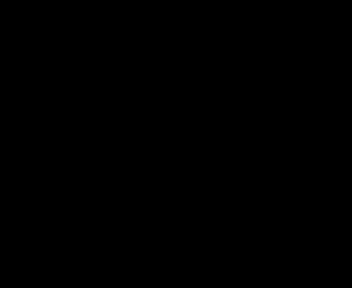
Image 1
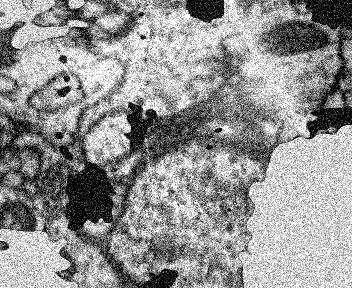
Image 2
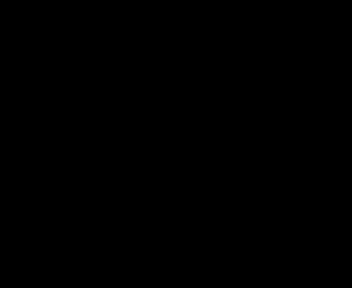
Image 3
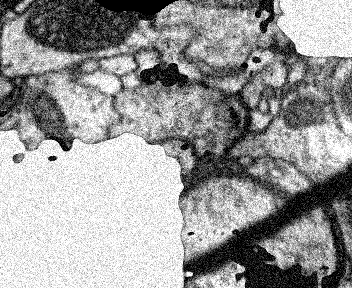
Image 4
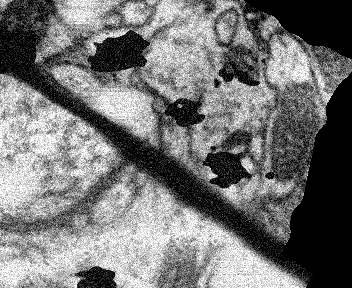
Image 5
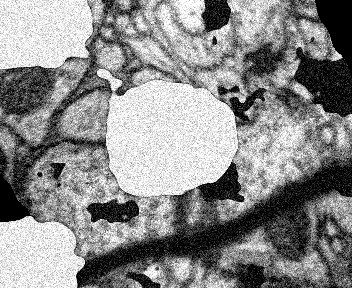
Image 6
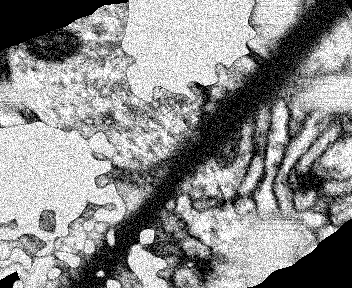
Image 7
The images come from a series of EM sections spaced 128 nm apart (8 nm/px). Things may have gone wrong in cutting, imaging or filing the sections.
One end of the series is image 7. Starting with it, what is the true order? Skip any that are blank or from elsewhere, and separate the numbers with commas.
7, 6, 2, 5, 4

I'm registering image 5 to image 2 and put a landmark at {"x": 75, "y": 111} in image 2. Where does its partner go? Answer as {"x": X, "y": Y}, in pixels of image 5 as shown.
{"x": 178, "y": 92}

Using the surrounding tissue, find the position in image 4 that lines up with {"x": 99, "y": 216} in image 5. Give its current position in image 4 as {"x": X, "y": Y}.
{"x": 283, "y": 183}

